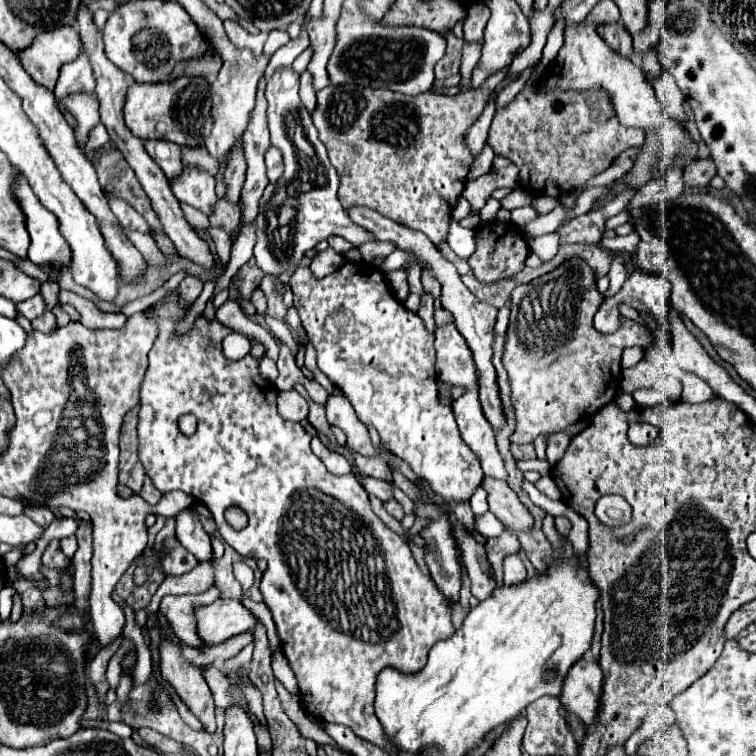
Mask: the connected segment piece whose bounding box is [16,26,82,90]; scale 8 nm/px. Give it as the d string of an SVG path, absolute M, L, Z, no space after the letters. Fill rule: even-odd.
M62 26L52 32L38 34L32 46L18 50L16 56L36 84L54 90L58 70L78 54L78 46L82 46L82 40L76 28Z

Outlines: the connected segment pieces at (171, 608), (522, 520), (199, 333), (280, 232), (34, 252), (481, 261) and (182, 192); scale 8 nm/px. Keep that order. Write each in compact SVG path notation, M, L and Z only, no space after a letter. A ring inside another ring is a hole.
M216 586L208 588L202 594L186 594L186 596L164 596L162 604L160 604L160 612L164 614L164 618L170 622L174 634L184 640L186 646L192 648L204 648L202 638L196 632L196 618L194 618L194 610L198 606L210 604L220 596L220 590Z
M486 476L480 486L488 492L490 512L506 524L506 530L512 530L518 534L518 532L532 528L534 520L532 520L530 512L512 492L512 488L506 484L506 480L496 480L496 478Z
M178 290L166 292L152 306L152 312L158 324L158 338L148 354L150 366L142 382L138 422L138 452L146 474L160 492L182 490L202 500L214 514L220 536L238 554L268 562L260 590L276 622L284 656L298 680L306 712L316 720L348 724L358 738L374 742L392 754L394 744L374 714L376 676L382 668L416 674L426 666L430 648L454 634L448 598L418 568L408 542L370 510L368 494L354 474L330 474L310 450L310 434L302 424L286 422L278 416L278 390L274 390L276 386L270 380L262 378L258 370L260 358L246 354L242 360L228 360L224 356L222 340L232 332L228 326L216 318L206 320L200 314L188 332L178 334L178 322L190 312L190 306L180 304ZM184 412L198 416L198 430L190 438L176 424ZM228 506L238 506L246 512L246 528L234 530L224 520Z
M292 68L278 70L266 86L270 142L282 150L286 166L280 180L266 186L260 198L260 212L256 216L258 240L254 246L254 258L256 264L270 276L296 268L304 258L304 252L316 248L320 240L326 240L332 234L346 238L354 246L376 240L374 234L354 224L344 212L336 196L338 174L328 160L324 144L318 140L310 114L298 96L298 86L300 74L296 74Z
M16 170L16 176L14 176L14 184L12 184L12 192L14 192L14 198L26 218L26 230L32 238L32 244L30 244L30 250L28 250L28 258L36 264L36 266L46 266L46 268L52 268L52 270L64 270L66 266L70 266L70 246L68 242L64 240L64 236L60 234L60 228L58 228L58 218L46 210L40 200L36 198L36 194L32 192L30 184L26 182L26 178Z
M492 222L492 224L486 224L486 226L478 228L476 230L476 242L478 242L478 248L470 256L468 262L470 262L470 268L474 270L474 276L480 282L494 282L494 280L514 276L516 272L520 272L524 268L524 260L526 260L526 256L530 252L526 242L524 242L522 232L512 222L508 222L508 224Z
M184 166L182 174L170 180L170 190L180 202L190 204L204 214L212 214L218 202L214 194L214 176L198 166Z

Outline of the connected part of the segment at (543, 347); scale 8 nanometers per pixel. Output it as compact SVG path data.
M578 258L564 262L560 268L538 280L514 288L510 304L510 324L506 330L506 344L502 354L502 366L508 372L508 382L512 388L510 398L516 414L516 430L510 436L510 442L530 444L540 434L564 430L566 426L588 420L594 412L616 398L622 382L622 350L626 346L646 348L652 342L652 332L628 318L622 318L622 328L614 334L596 332L592 318L598 312L600 304L602 294L596 288L592 268Z

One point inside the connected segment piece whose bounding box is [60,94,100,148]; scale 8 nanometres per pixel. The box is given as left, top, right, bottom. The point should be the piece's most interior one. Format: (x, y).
(85, 108)

